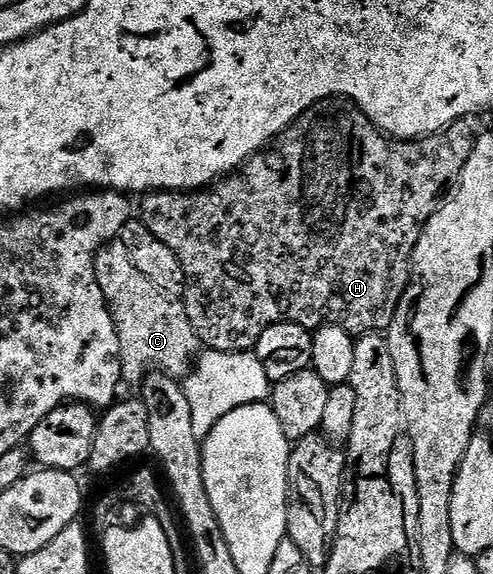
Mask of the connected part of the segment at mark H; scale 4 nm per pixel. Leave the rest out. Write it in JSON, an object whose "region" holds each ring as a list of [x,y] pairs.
{"region":[[[337,97],[324,99],[316,103],[302,117],[298,117],[275,141],[253,155],[239,171],[221,178],[211,189],[199,191],[153,191],[145,194],[138,203],[138,218],[147,225],[150,233],[162,241],[169,249],[178,253],[182,269],[186,269],[188,288],[184,291],[182,302],[188,311],[190,321],[196,330],[196,336],[205,348],[213,351],[247,351],[255,348],[258,337],[270,329],[270,325],[279,323],[297,323],[307,331],[315,332],[322,327],[341,327],[347,335],[359,337],[373,333],[387,332],[394,321],[394,313],[408,288],[408,278],[412,276],[412,254],[418,245],[422,229],[434,217],[446,192],[455,188],[460,174],[470,161],[474,142],[474,131],[467,122],[451,123],[443,131],[427,135],[421,139],[394,139],[379,131],[370,117],[350,99]]]}

